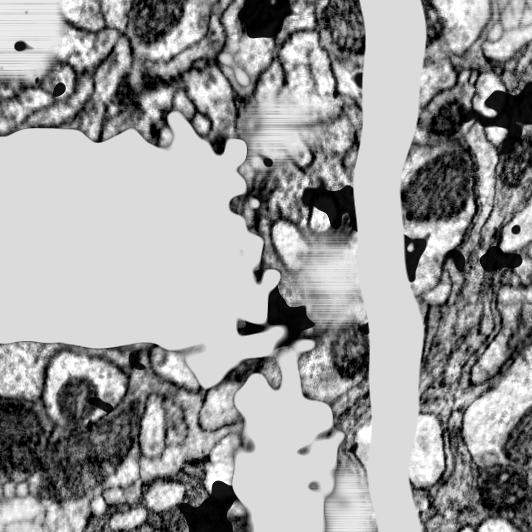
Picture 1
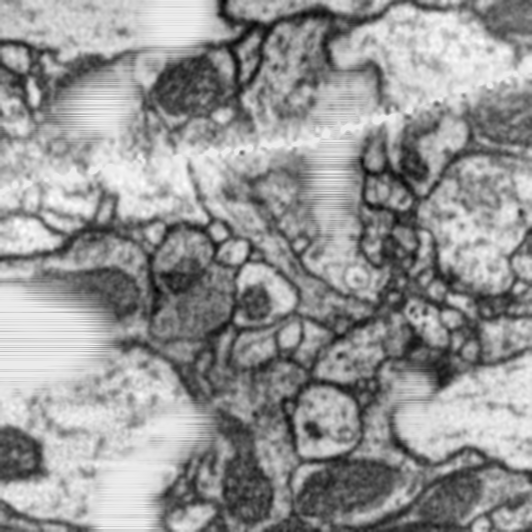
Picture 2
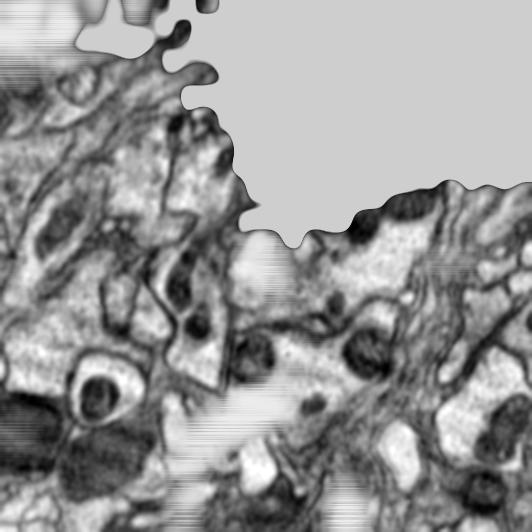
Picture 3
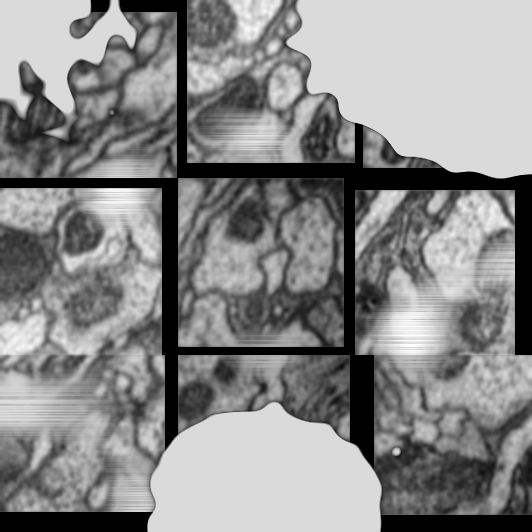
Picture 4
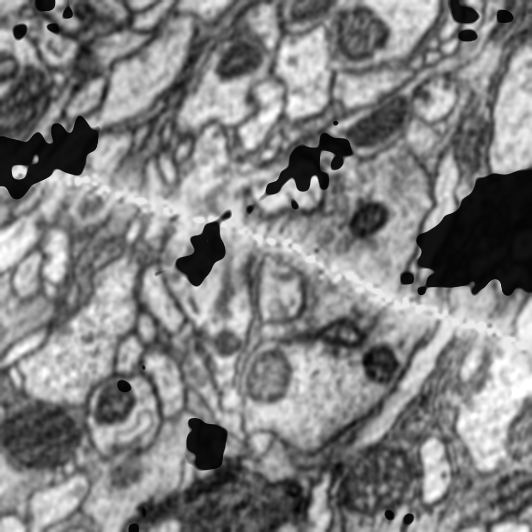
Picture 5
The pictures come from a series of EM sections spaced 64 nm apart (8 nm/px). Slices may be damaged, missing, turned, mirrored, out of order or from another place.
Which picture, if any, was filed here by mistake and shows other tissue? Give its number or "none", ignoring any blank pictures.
2

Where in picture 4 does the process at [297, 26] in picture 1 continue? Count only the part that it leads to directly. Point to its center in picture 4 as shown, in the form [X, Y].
[275, 193]

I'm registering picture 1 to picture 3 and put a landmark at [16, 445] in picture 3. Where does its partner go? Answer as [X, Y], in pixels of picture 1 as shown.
[0, 446]

